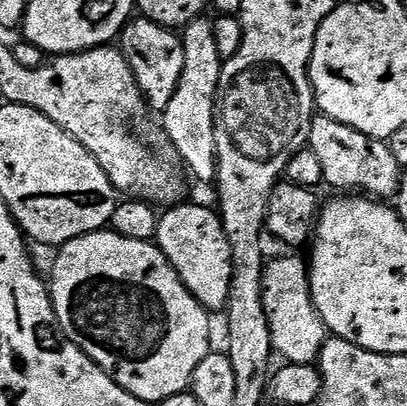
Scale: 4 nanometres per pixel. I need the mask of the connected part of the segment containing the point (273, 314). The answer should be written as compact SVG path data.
M288 254L281 260L276 260L267 265L264 270L264 309L268 315L268 325L272 331L272 347L277 353L280 352L289 364L315 365L320 359L320 351L324 349L326 329L322 318L316 313L316 307L312 301L312 287L308 281L309 265L299 260L299 255Z

